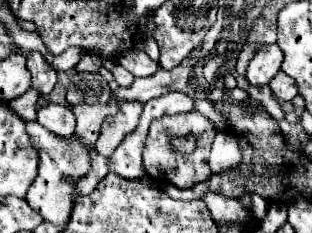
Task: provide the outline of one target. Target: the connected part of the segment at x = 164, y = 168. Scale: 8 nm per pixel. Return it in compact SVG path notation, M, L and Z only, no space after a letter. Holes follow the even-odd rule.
M196 110L174 114L174 116L162 116L158 120L152 120L150 132L148 132L148 138L146 138L146 146L144 146L144 154L142 154L146 174L154 180L158 178L158 180L168 182L168 184L174 182L174 186L178 186L178 188L190 188L198 182L212 178L208 159L214 136L216 136L214 124L208 118L200 116L200 112L196 112ZM190 134L196 136L196 142L198 142L196 150L192 154L174 152L174 148L170 144L172 138L188 138Z

